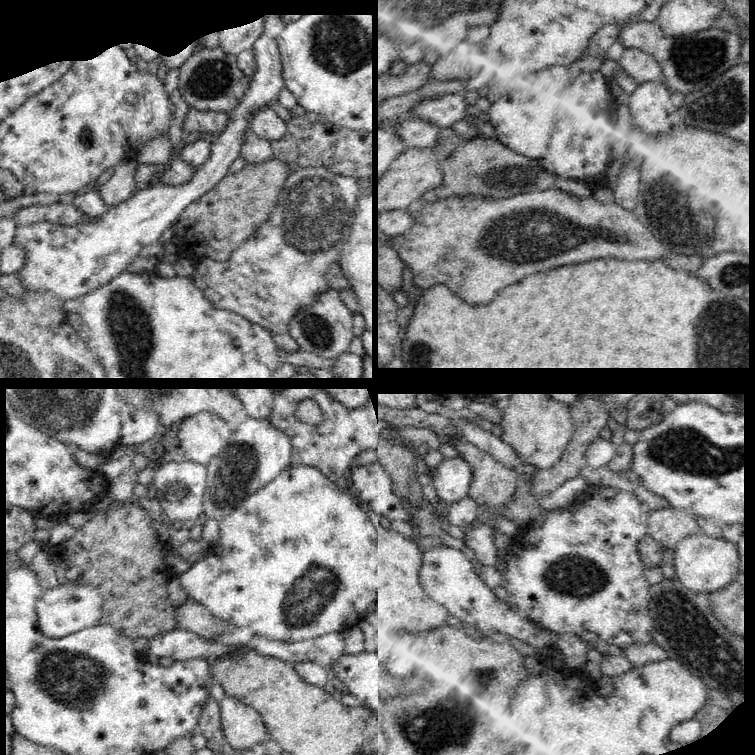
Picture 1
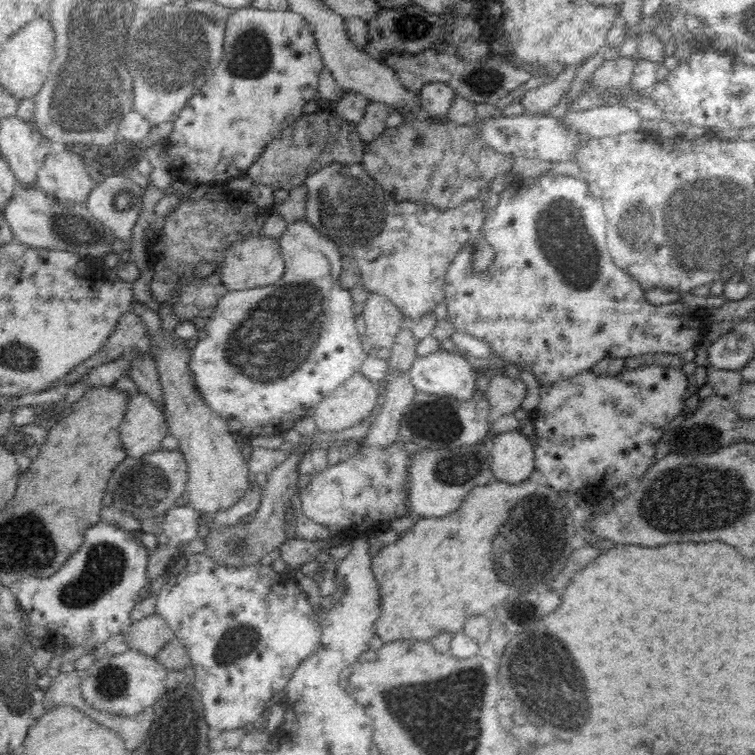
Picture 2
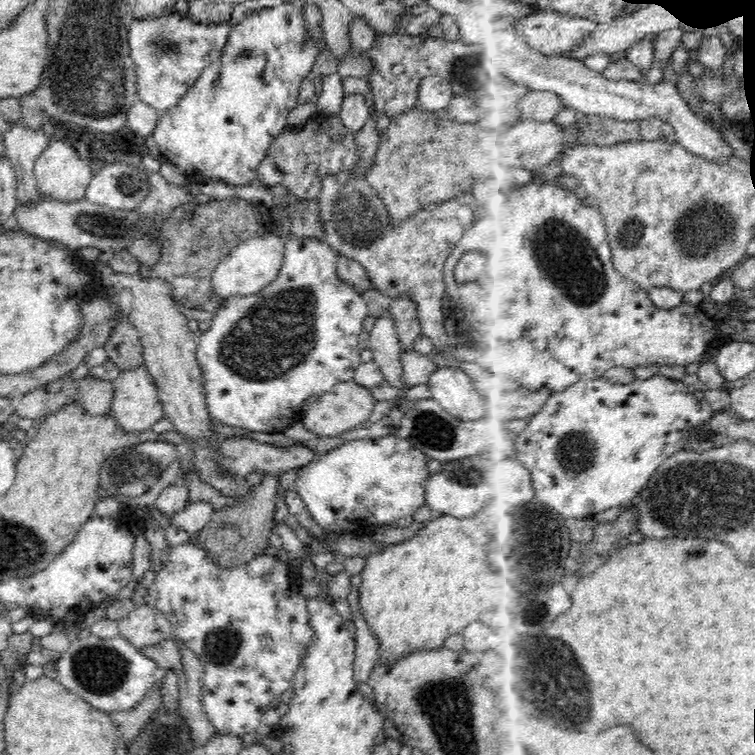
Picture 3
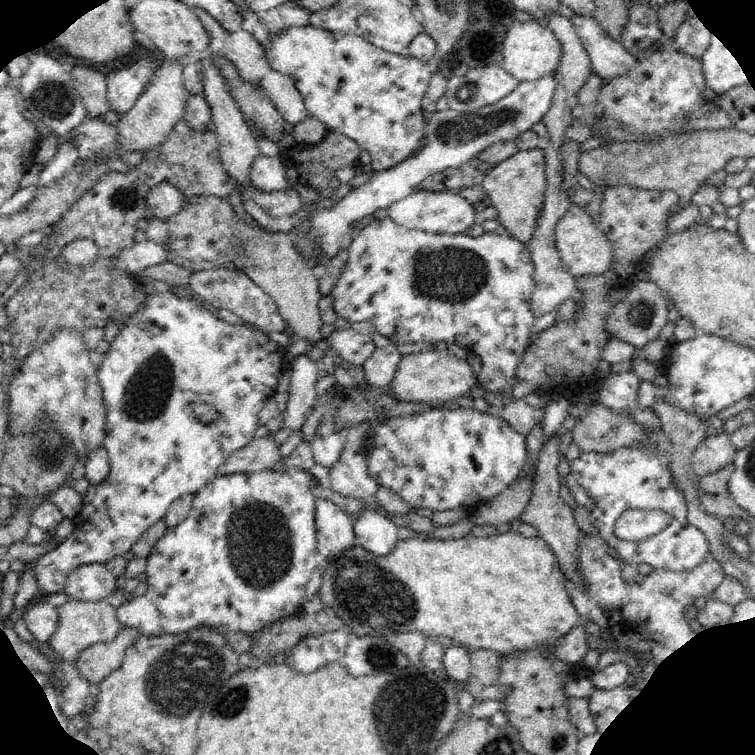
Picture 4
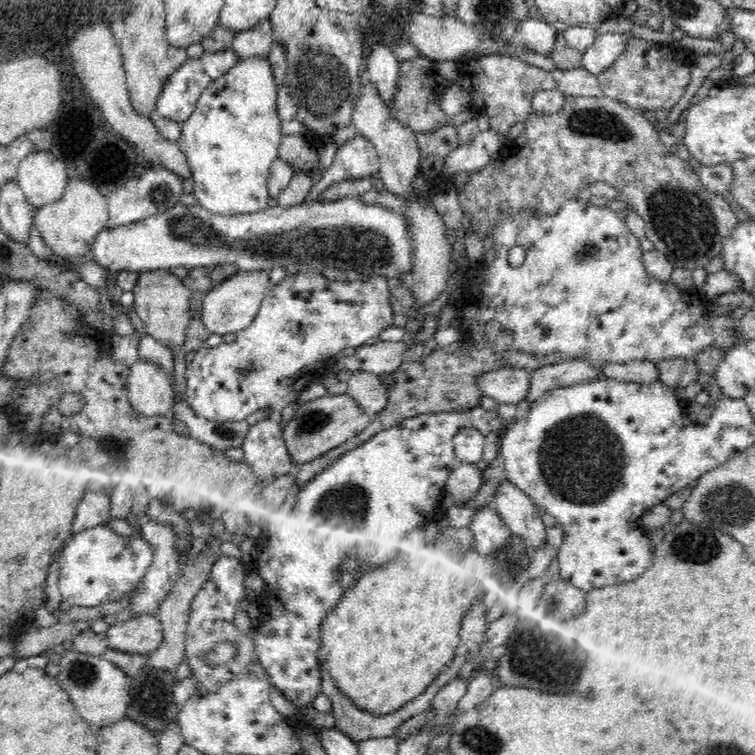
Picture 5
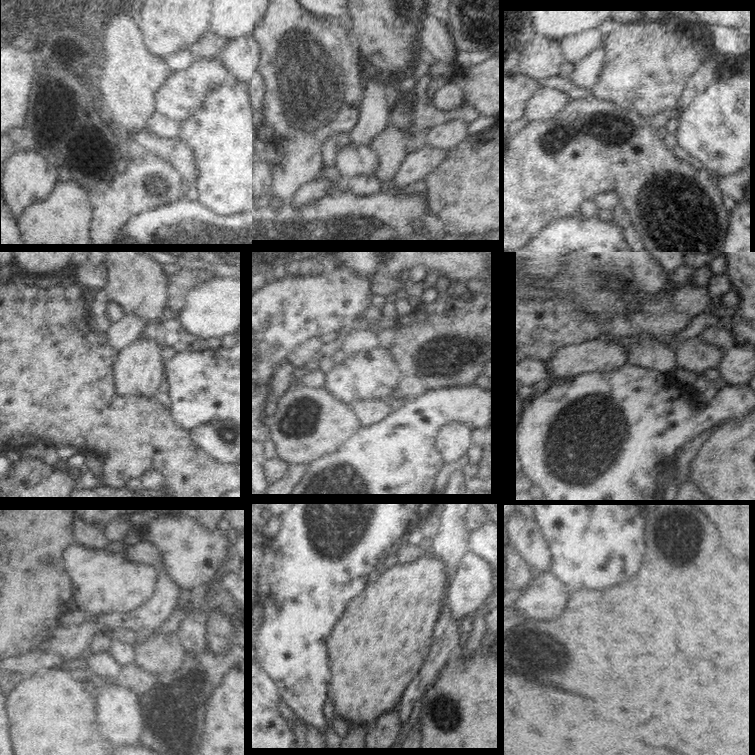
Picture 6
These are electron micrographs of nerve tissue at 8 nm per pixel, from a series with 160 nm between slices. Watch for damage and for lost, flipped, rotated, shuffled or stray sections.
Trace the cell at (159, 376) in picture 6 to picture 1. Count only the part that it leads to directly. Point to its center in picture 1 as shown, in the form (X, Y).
(243, 727)

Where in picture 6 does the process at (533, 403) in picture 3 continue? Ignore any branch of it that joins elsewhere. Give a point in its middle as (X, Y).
(595, 356)

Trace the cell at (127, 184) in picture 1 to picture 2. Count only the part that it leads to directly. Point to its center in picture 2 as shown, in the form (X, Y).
(538, 100)

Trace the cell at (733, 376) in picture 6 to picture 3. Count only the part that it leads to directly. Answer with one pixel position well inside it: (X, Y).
(738, 358)

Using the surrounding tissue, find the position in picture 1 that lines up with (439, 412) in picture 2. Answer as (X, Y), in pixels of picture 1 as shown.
(706, 54)

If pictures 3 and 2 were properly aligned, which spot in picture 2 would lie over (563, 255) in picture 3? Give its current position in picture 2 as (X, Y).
(561, 239)

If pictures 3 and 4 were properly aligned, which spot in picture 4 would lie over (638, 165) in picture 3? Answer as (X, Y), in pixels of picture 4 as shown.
(42, 354)

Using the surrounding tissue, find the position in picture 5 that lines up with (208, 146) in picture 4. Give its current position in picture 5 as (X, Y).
(385, 82)

